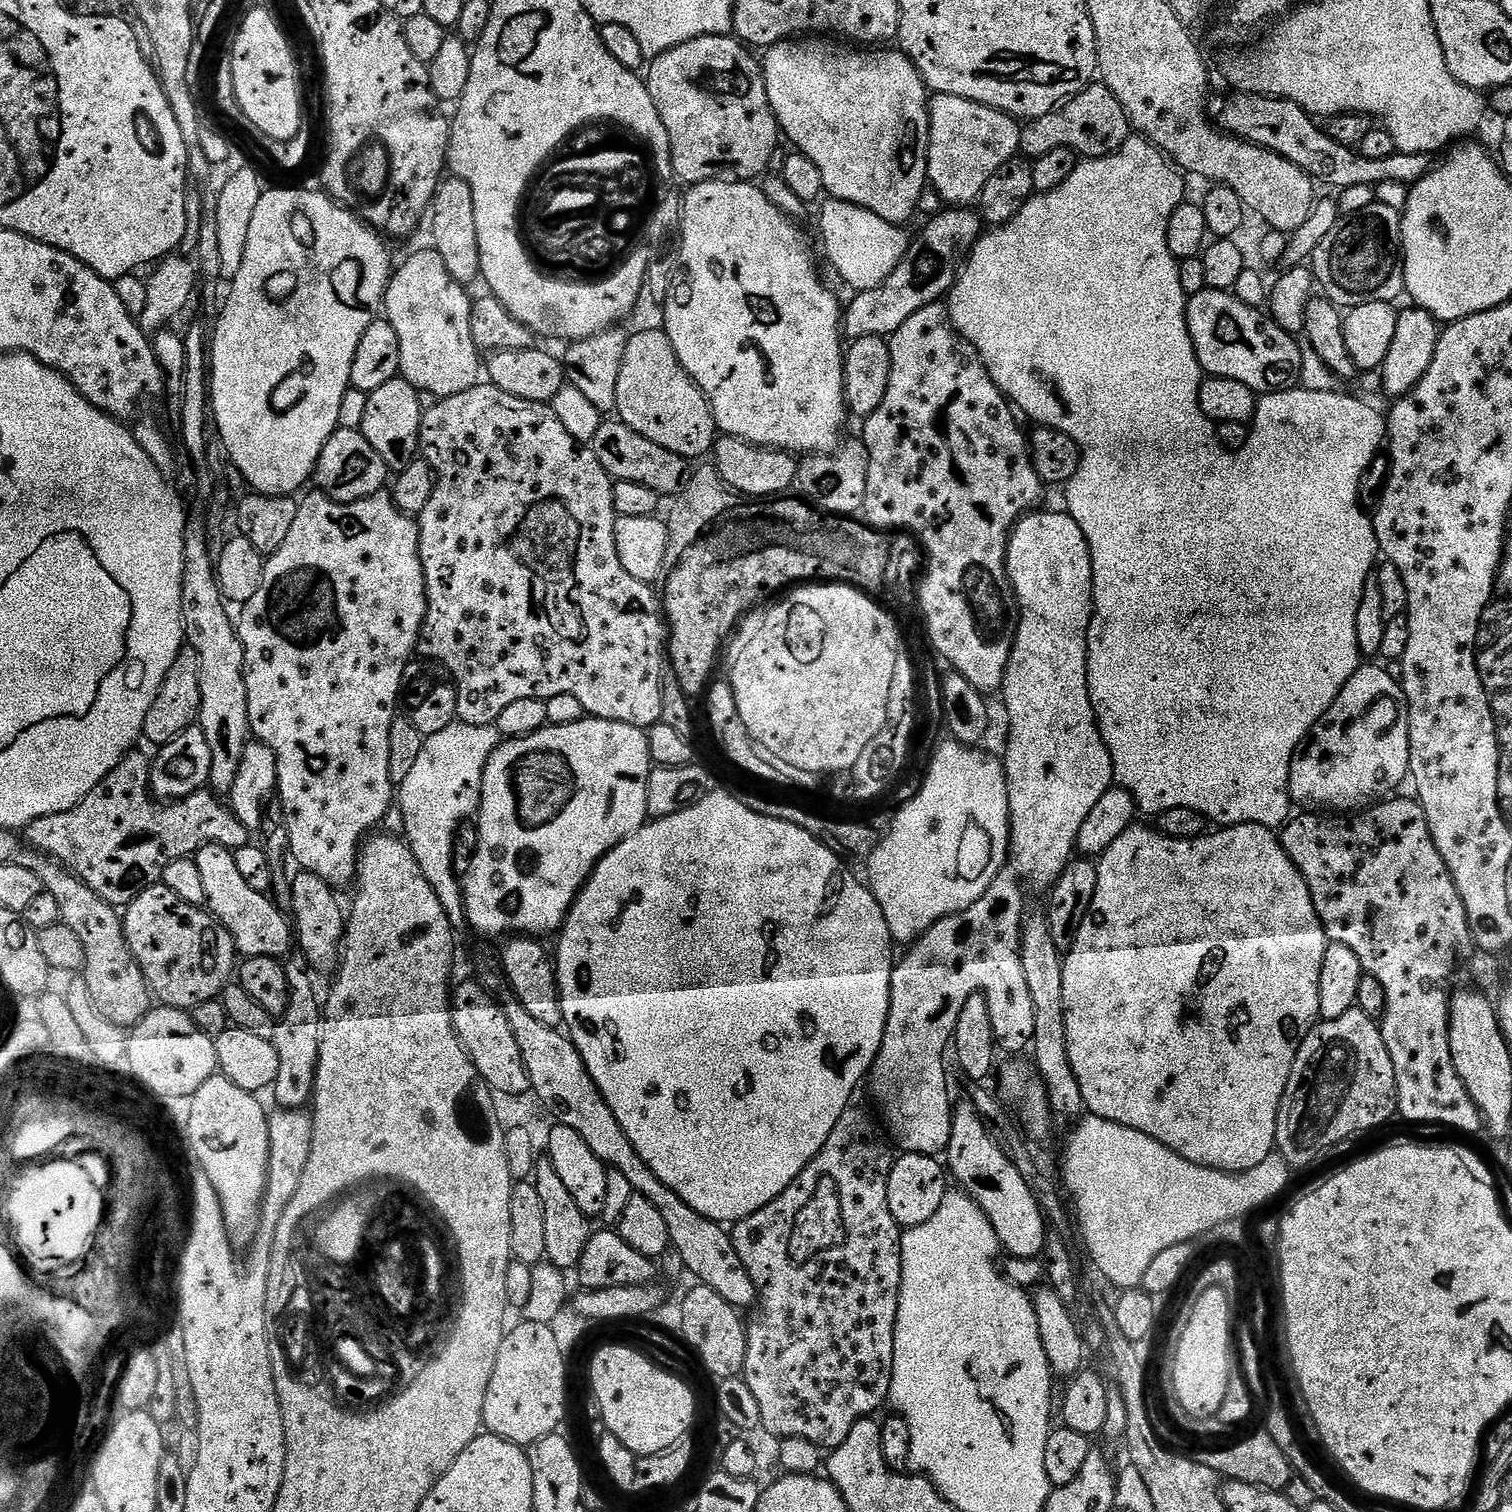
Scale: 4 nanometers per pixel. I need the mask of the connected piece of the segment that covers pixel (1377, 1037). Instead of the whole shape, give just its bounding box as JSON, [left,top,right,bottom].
[1275,1007,1397,1169]

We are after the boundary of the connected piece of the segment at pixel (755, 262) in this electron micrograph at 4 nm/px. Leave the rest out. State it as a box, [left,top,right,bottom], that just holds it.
[662,180,850,454]

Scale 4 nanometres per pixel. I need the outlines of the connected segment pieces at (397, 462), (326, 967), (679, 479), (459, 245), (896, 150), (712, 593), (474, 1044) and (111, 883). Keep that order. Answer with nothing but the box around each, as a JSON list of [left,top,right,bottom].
[[358,378,422,474],[291,870,346,973],[590,419,686,497],[430,174,480,285],[762,38,930,226],[662,498,922,698],[452,979,530,1097],[26,750,249,906]]

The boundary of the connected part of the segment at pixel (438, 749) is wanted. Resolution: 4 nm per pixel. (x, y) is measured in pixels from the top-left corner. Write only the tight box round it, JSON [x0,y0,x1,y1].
[398,722,501,934]

